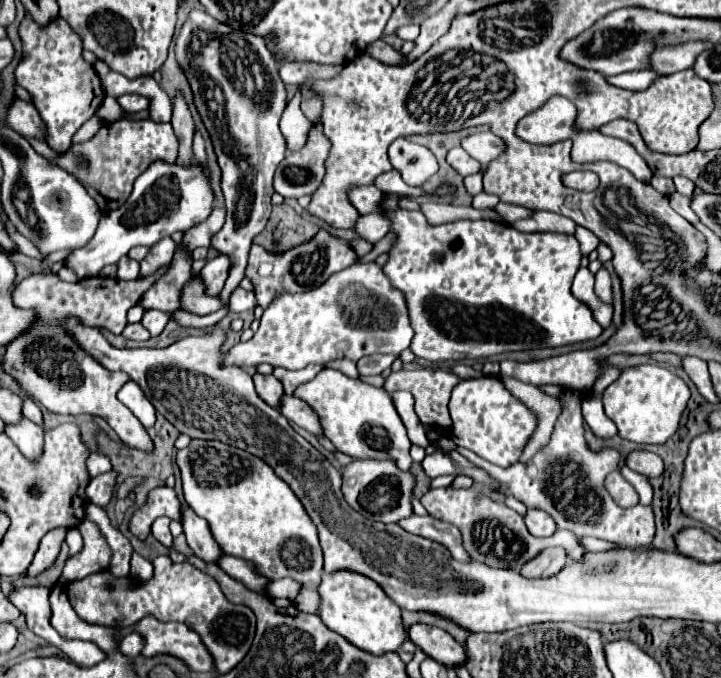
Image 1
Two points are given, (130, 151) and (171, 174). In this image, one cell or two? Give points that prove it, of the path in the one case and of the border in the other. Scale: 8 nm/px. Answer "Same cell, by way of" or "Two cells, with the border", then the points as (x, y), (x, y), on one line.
Two cells, with the border (118, 207), (128, 200), (128, 197), (132, 194), (133, 184), (136, 182), (136, 179), (156, 159), (169, 161), (169, 164), (177, 160)

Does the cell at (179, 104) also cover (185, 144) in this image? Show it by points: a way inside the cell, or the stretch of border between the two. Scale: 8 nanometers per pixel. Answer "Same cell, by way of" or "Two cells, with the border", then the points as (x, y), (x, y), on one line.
Same cell, by way of (184, 124)

